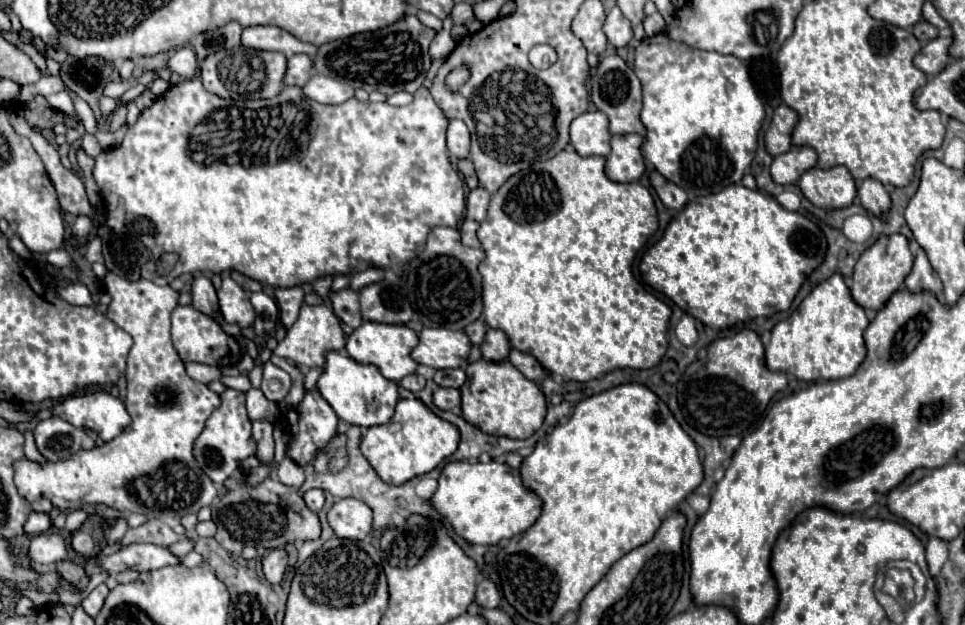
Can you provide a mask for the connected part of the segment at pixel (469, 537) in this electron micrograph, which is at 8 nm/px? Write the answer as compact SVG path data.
M450 461L444 465L440 479L438 479L438 491L430 497L430 505L452 525L458 537L466 539L472 545L496 545L502 539L510 539L524 529L528 529L540 515L542 501L538 499L536 493L528 491L522 481L520 473L510 469L506 463L466 463L466 461Z

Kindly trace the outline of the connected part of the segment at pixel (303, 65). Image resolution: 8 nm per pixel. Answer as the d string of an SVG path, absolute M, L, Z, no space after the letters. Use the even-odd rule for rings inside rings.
M292 55L288 59L288 71L286 71L286 77L284 77L284 85L304 87L310 81L312 73L314 73L312 57L308 57L308 55Z

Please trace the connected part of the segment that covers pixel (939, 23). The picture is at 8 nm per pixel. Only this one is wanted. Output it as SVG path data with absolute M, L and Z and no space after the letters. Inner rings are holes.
M930 1L924 3L924 19L926 19L928 23L932 23L934 27L938 27L938 29L946 29L946 27L948 27L948 23L938 15L938 11L934 9L934 5L932 5Z

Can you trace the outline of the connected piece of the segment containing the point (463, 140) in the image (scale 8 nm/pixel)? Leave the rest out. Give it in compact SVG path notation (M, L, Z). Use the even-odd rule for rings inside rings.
M452 119L448 127L448 151L456 159L464 159L470 155L470 133L464 121Z

